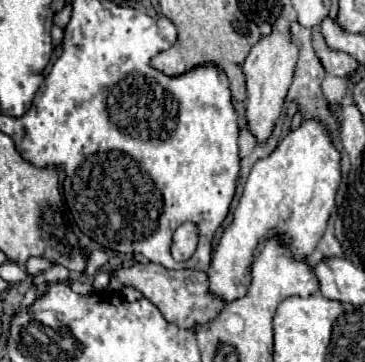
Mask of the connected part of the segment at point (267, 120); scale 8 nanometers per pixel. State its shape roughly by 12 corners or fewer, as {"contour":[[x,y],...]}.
{"contour":[[277,30],[251,48],[247,124],[265,142],[291,86],[297,46]]}

